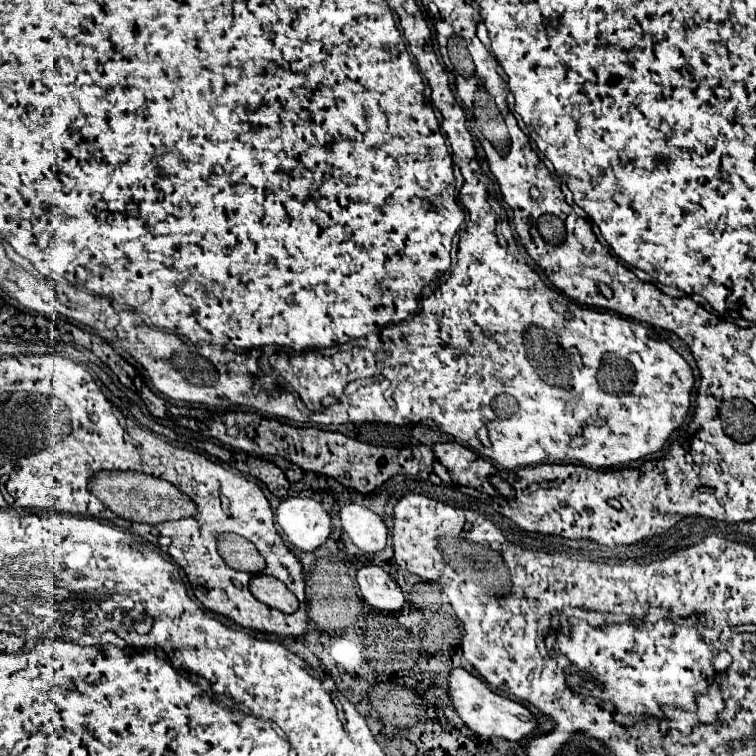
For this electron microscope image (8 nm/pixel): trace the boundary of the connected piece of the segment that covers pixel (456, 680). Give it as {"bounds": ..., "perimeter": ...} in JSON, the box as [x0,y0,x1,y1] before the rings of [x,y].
{"bounds":[448,668,536,742],"perimeter":[[[452,668],[448,674],[448,698],[454,704],[456,714],[460,720],[470,728],[474,734],[482,738],[506,738],[510,742],[522,740],[530,730],[536,728],[536,720],[532,718],[530,710],[510,698],[494,694],[480,678],[466,672],[464,668]]]}

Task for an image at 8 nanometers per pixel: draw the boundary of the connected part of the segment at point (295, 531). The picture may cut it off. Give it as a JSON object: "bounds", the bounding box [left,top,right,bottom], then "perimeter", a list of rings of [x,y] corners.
{"bounds":[276,496,332,552],"perimeter":[[[290,496],[280,502],[276,522],[286,532],[290,544],[304,552],[312,552],[324,544],[332,530],[330,516],[320,502],[300,496]]]}

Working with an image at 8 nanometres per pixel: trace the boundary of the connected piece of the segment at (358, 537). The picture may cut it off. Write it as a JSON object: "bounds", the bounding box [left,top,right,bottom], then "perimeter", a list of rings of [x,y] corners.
{"bounds":[340,504,388,554],"perimeter":[[[346,504],[340,510],[340,522],[350,540],[364,554],[376,554],[386,546],[388,530],[382,518],[372,510],[358,504]]]}

